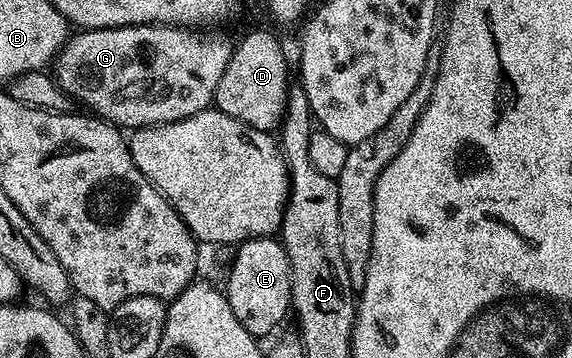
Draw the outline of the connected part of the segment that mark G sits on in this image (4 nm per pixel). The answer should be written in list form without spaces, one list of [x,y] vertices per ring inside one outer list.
[[[157,24],[85,29],[76,32],[76,37],[75,34],[68,36],[63,50],[53,62],[53,78],[70,98],[78,104],[80,101],[88,105],[94,116],[124,130],[180,121],[203,112],[214,102],[217,83],[221,83],[221,75],[225,75],[225,67],[231,58],[233,41],[223,33],[211,32],[215,31]]]

